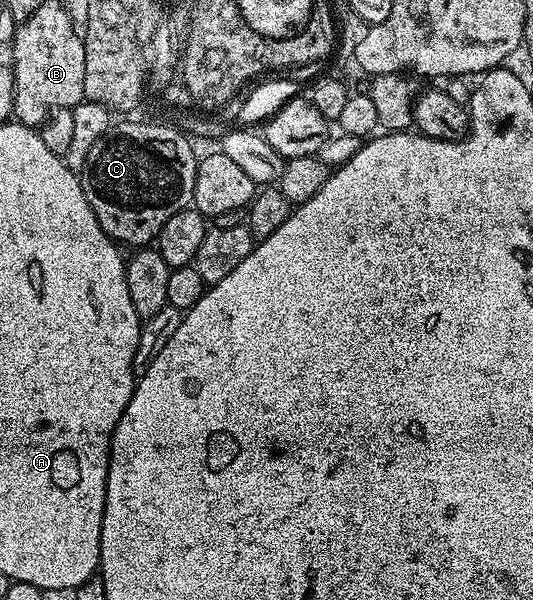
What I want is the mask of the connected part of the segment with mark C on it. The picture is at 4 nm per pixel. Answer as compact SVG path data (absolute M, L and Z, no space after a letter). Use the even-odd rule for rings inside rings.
M114 123L99 138L99 142L91 146L91 154L87 154L85 171L80 173L83 194L99 226L118 245L145 246L156 241L159 230L163 230L163 222L167 222L171 214L179 214L179 210L190 207L193 203L199 156L198 153L193 153L194 141L181 129L169 124Z

